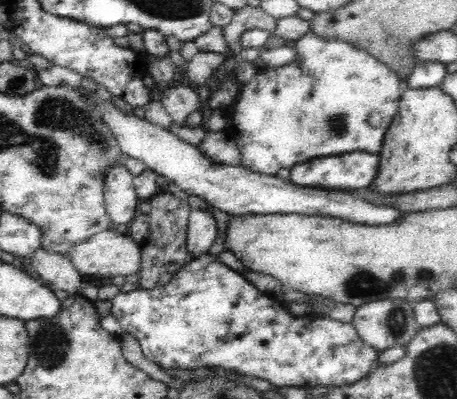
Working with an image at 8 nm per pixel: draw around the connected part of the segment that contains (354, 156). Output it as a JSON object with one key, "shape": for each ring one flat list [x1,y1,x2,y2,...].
{"shape":[[350,151,341,155,314,158,308,162,297,164,291,168,290,180,296,185,330,190,334,188,366,188,376,179,378,167,380,167,379,155,370,154,368,151]]}

